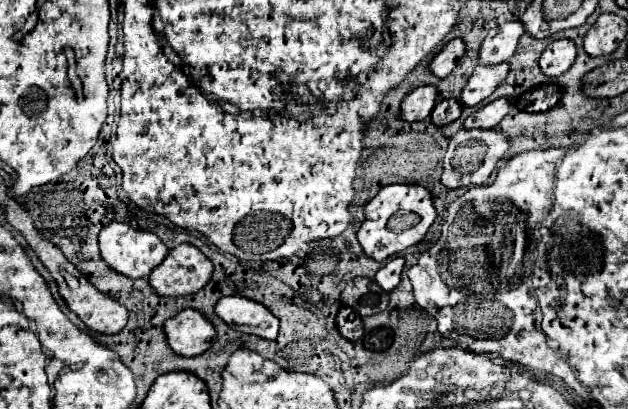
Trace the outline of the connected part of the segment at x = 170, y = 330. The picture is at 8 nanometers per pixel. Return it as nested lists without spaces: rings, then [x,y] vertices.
[[[182,310],[180,314],[176,314],[174,318],[168,318],[168,322],[164,322],[164,334],[168,340],[168,346],[180,354],[180,356],[198,356],[204,354],[210,348],[210,340],[214,338],[214,326],[196,310]]]

